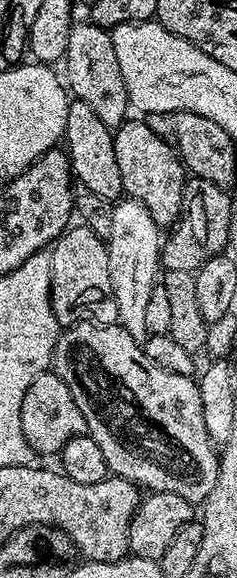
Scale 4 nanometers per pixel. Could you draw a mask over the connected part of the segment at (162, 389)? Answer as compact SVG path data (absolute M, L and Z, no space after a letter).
M78 322L76 326L66 327L60 333L55 345L53 373L61 376L61 380L65 380L65 384L69 387L69 392L73 392L73 400L77 400L77 408L81 408L81 416L85 416L87 434L101 446L105 464L112 475L127 478L147 492L177 492L177 496L185 496L185 500L189 500L192 504L202 504L209 496L209 492L213 492L219 475L219 450L205 428L205 412L201 410L201 392L198 381L194 377L165 372L165 368L157 368L157 364L153 364L153 360L145 356L142 345L135 342L133 336L129 336L129 332L125 332L122 326L118 324L98 326L95 322Z

